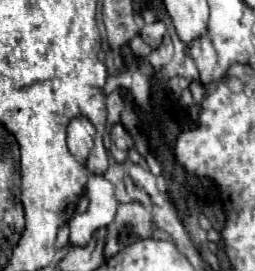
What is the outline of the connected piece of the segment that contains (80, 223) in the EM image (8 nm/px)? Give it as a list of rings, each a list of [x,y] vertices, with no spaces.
[[[90,176],[86,184],[88,210],[74,214],[68,222],[70,226],[70,246],[86,246],[94,232],[108,226],[114,219],[118,200],[114,196],[114,186],[104,176]]]

